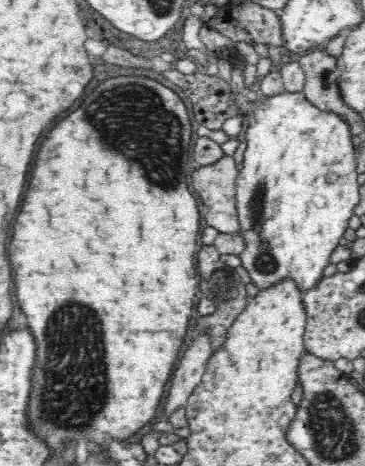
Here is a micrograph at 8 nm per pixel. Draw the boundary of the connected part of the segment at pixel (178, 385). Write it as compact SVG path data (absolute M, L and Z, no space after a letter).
M202 331L204 335L196 337L194 343L188 347L184 357L180 359L172 379L170 379L170 389L164 401L164 422L169 421L169 417L174 414L179 407L187 404L190 394L194 388L202 381L206 365L212 356L212 342L209 333Z

